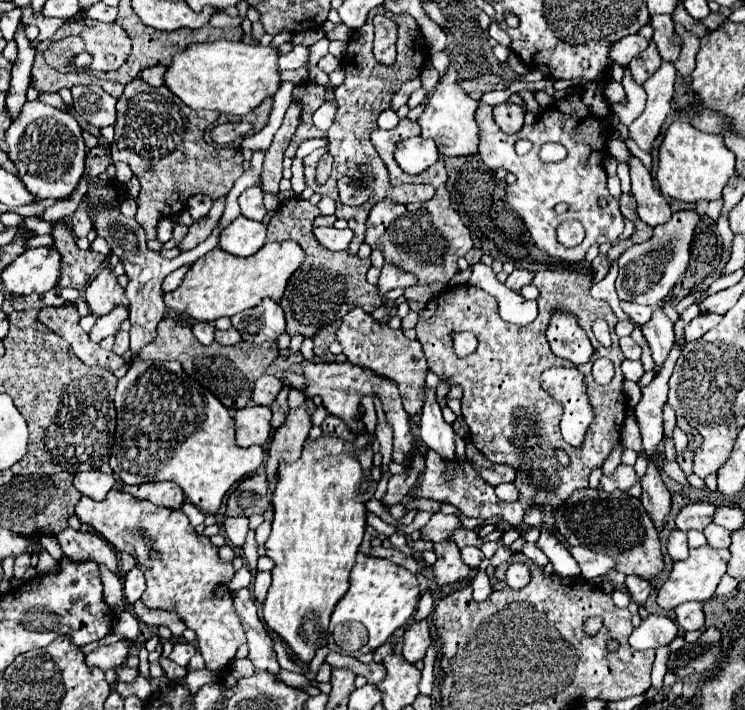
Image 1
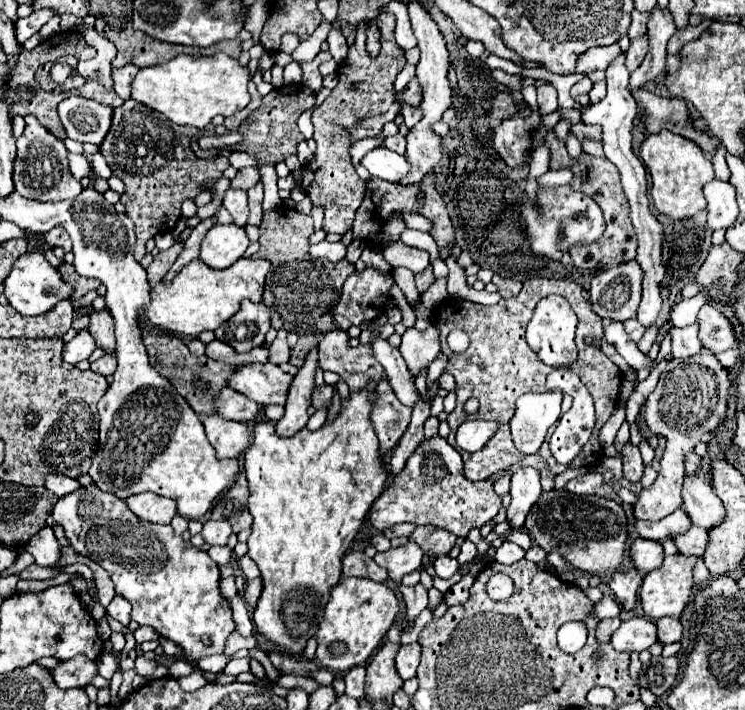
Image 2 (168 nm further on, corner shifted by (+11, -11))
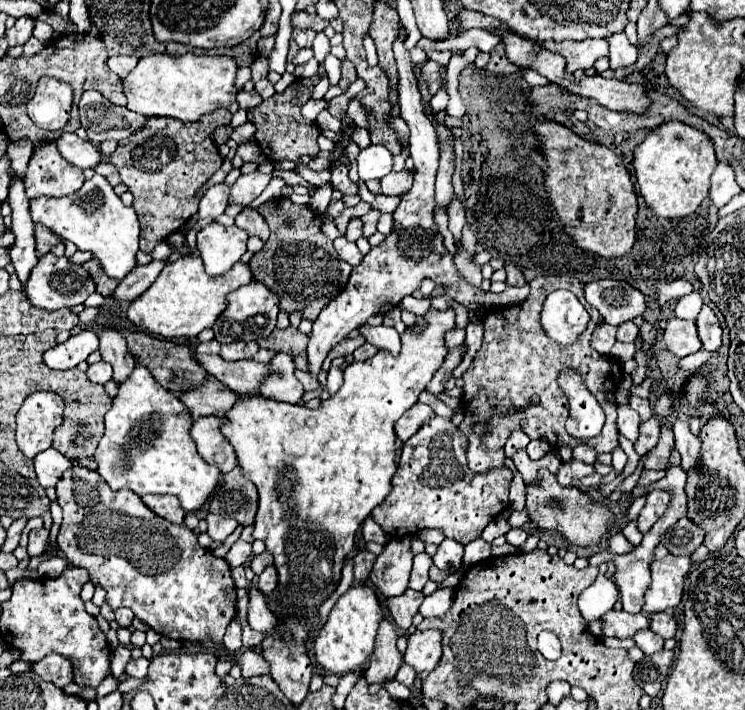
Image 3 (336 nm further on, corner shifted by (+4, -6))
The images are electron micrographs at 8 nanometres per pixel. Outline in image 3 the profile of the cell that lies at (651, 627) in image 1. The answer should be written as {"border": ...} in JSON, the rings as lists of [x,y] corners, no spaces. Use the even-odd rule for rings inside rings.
{"border":[[[608,610],[604,616],[602,632],[604,636],[616,636],[616,638],[630,638],[638,630],[648,628],[648,618],[644,614],[628,614],[624,610]]]}

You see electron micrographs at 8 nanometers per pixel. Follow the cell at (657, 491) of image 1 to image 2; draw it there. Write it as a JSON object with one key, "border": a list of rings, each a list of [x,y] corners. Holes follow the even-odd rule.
{"border":[[[625,445],[623,447],[623,477],[631,483],[639,483],[643,477],[643,459],[639,453],[639,447]]]}

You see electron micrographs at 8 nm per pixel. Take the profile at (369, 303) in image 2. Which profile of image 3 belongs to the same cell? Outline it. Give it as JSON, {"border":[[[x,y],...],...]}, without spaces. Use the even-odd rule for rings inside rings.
{"border":[[[400,24],[400,38],[396,40],[394,46],[394,58],[398,66],[398,106],[400,106],[400,118],[408,124],[410,128],[410,156],[414,160],[414,184],[410,192],[402,198],[402,202],[394,210],[394,230],[386,236],[386,240],[380,246],[370,248],[370,252],[364,256],[364,260],[352,270],[348,286],[332,300],[320,316],[314,320],[310,342],[308,342],[308,364],[310,364],[310,374],[318,376],[320,366],[326,358],[326,354],[336,346],[340,340],[348,336],[356,326],[364,324],[370,316],[376,314],[386,314],[392,308],[400,304],[400,300],[406,294],[412,294],[414,290],[420,288],[424,278],[434,280],[444,288],[444,294],[456,300],[458,304],[466,308],[478,308],[478,306],[490,306],[490,308],[506,308],[514,306],[516,298],[512,302],[512,290],[506,290],[504,294],[492,294],[484,292],[482,288],[472,286],[466,282],[454,264],[454,258],[446,252],[442,236],[438,232],[438,226],[434,222],[434,178],[438,170],[438,138],[432,122],[424,114],[424,104],[418,92],[418,82],[412,72],[412,60],[408,50],[404,48],[406,40],[406,30]]]}

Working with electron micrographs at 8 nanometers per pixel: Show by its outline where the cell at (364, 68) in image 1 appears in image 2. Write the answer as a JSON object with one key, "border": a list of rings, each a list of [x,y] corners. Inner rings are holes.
{"border":[[[381,13],[379,19],[381,29],[381,55],[371,59],[365,53],[365,43],[355,39],[349,47],[347,59],[339,67],[339,83],[333,93],[315,109],[313,125],[315,133],[313,139],[317,141],[317,151],[311,163],[305,165],[305,175],[301,181],[301,189],[309,195],[315,207],[323,207],[323,231],[325,233],[339,233],[343,235],[353,227],[355,211],[359,209],[365,197],[365,181],[355,173],[351,165],[351,145],[355,141],[367,137],[379,137],[383,125],[393,121],[399,113],[395,103],[395,87],[393,81],[397,73],[405,65],[403,49],[395,43],[395,17],[389,13]]]}

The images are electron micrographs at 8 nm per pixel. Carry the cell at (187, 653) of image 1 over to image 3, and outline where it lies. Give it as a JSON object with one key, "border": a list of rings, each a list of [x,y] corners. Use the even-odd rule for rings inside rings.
{"border":[[[138,658],[138,660],[130,660],[126,664],[126,670],[124,670],[130,678],[144,678],[144,674],[148,672],[148,660],[146,658]]]}

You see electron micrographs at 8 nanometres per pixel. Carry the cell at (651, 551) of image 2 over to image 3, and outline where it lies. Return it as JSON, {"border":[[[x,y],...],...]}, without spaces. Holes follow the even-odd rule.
{"border":[[[612,534],[608,540],[606,540],[606,550],[610,554],[624,554],[630,550],[630,544],[626,538],[622,538],[622,534]]]}

